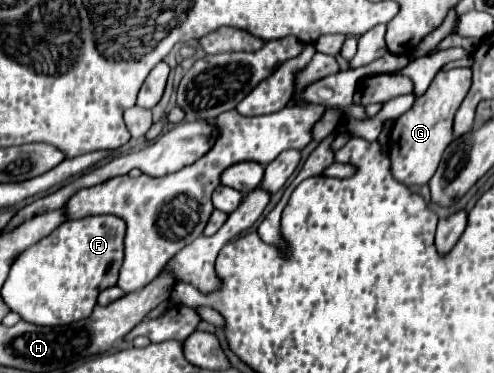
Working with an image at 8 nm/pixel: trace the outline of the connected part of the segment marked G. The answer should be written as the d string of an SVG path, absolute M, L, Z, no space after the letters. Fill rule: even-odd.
M456 67L440 70L429 86L429 90L415 100L413 108L395 120L389 140L389 156L393 176L407 186L423 186L435 174L443 150L453 140L453 116L461 106L463 98L471 88L471 70Z

